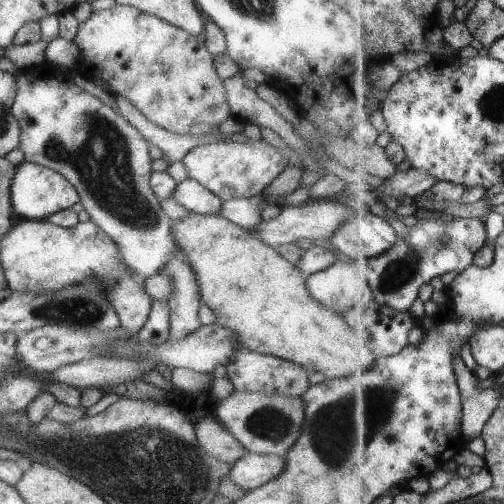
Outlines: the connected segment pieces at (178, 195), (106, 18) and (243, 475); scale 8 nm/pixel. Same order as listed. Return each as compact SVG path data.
M187 179L176 186L171 197L189 213L200 215L219 215L223 202L196 180Z
M117 5L112 9L94 10L86 22L79 24L77 36L72 42L78 48L79 54L82 56L82 59L86 61L86 64L90 64L93 67L94 75L97 76L99 80L108 84L108 89L112 94L126 98L133 106L136 106L137 110L140 110L141 114L144 114L145 118L148 118L148 121L154 122L154 124L165 130L178 135L218 135L220 133L219 127L221 123L231 117L223 80L220 79L220 76L217 74L213 57L208 53L205 44L200 44L197 37L188 33L186 30L173 26L149 13L141 12L134 6Z
M246 453L233 463L230 478L244 490L251 491L272 479L279 478L285 472L286 456Z

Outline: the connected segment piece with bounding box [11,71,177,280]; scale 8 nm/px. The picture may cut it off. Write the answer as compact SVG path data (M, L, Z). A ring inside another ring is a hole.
M17 71L14 76L17 78L17 94L11 114L16 118L21 129L19 148L25 155L25 161L51 169L53 172L66 178L74 186L82 205L84 205L84 209L90 214L90 221L93 221L118 246L119 254L125 266L136 278L146 280L149 277L158 275L173 260L177 252L177 244L172 238L171 218L162 210L161 202L150 187L150 178L153 174L151 168L153 160L149 154L150 145L140 135L140 132L133 128L116 109L113 110L110 106L103 104L98 98L80 89L70 78L57 73L31 76L27 71Z

